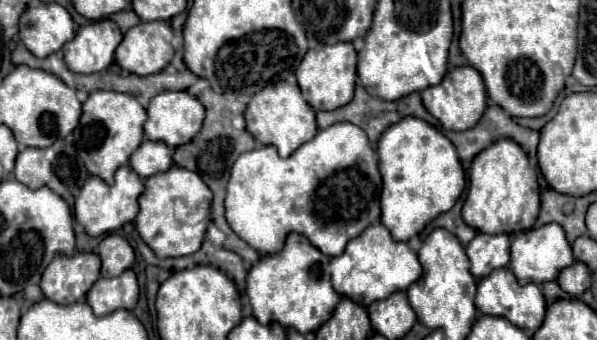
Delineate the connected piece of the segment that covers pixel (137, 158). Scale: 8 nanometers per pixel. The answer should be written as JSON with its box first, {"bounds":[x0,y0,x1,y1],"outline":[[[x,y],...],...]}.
{"bounds":[129,141,173,179],"outline":[[[143,141],[141,147],[137,147],[137,151],[131,155],[129,165],[141,179],[147,179],[155,173],[167,171],[173,165],[173,149],[165,143]]]}

